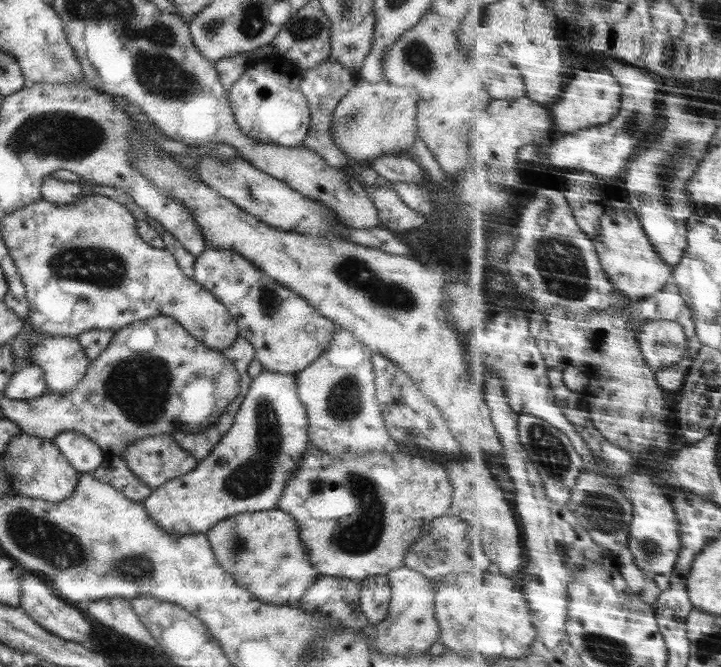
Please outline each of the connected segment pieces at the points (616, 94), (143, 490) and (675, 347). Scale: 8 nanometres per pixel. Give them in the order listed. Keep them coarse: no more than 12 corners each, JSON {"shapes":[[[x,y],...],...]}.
{"shapes":[[[610,70],[580,72],[551,105],[555,135],[587,132],[620,114]],[[123,456],[106,458],[90,474],[143,501],[153,488],[134,475]],[[645,321],[639,340],[646,361],[663,371],[688,354],[680,322]]]}

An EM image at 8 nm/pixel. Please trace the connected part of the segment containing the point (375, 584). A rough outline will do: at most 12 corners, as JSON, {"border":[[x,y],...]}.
{"border":[[376,574],[360,584],[360,609],[369,627],[386,618],[389,578]]}

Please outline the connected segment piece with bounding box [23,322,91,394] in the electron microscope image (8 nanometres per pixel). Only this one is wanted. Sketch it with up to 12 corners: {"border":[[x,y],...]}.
{"border":[[36,331],[30,359],[49,392],[73,391],[91,361],[75,337]]}

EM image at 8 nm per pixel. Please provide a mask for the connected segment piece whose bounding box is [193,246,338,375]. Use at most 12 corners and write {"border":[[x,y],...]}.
{"border":[[238,251],[193,280],[226,306],[263,370],[299,373],[338,328]]}

